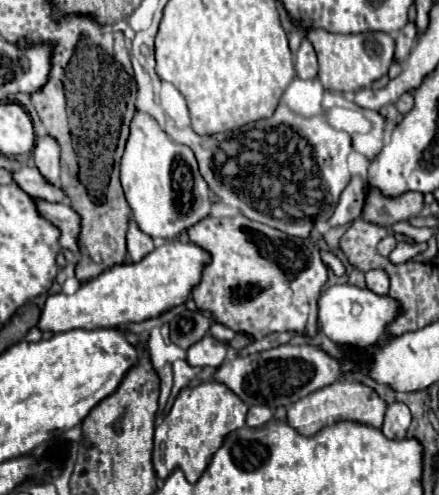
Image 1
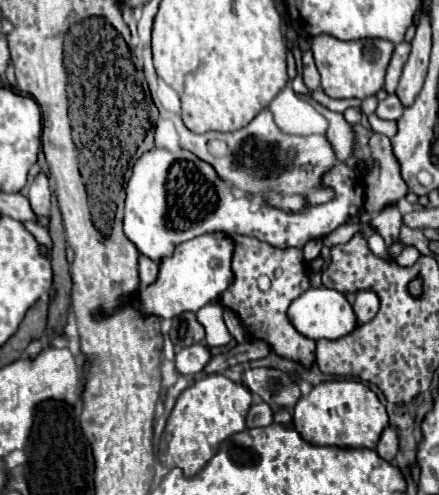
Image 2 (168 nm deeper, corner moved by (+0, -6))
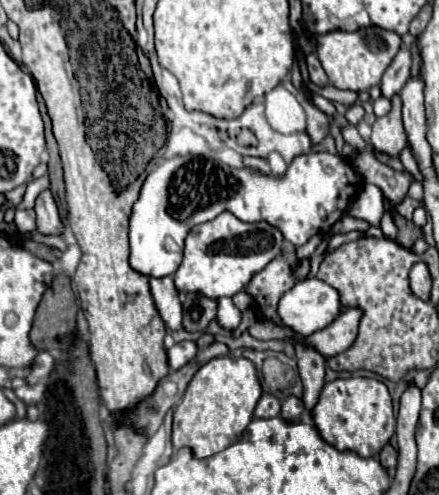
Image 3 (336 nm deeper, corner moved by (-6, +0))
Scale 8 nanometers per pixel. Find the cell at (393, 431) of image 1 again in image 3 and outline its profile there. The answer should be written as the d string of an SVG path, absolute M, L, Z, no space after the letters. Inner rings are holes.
M384 445L378 457L380 457L380 461L382 461L382 465L384 465L386 469L388 469L388 467L396 467L396 461L398 461L398 453L396 453L396 449L394 449L392 445Z

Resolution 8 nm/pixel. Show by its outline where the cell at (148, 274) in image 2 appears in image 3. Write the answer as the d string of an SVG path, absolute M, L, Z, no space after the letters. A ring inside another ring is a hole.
M150 277L150 289L152 289L156 309L164 319L164 323L172 331L182 329L182 305L178 299L178 291L174 289L172 277L160 277L160 279Z

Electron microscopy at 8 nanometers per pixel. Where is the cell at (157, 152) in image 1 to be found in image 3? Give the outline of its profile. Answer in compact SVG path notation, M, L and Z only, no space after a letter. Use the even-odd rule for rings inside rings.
M310 153L296 157L290 165L284 177L268 177L252 169L234 169L218 159L206 159L206 157L172 157L160 163L144 181L140 195L132 207L130 215L130 265L152 277L164 277L172 275L180 261L184 251L184 239L188 231L200 223L212 221L224 211L230 211L240 221L246 223L260 223L266 221L272 227L276 227L286 241L300 247L304 245L312 235L328 233L338 219L346 213L350 207L350 201L358 193L362 185L360 175L352 169L346 157L332 155L332 153Z

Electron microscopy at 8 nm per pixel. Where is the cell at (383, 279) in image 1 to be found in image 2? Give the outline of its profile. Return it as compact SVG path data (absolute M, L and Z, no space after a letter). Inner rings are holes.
M360 291L356 295L356 301L352 305L352 309L356 311L356 323L358 327L368 323L376 313L378 313L378 307L380 307L380 301L376 297L376 293L372 291Z

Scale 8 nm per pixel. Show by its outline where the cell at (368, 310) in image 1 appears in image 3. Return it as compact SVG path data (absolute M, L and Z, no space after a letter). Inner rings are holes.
M320 279L298 281L294 285L294 289L286 291L282 295L280 303L278 303L278 315L280 315L282 323L286 327L294 329L296 333L304 335L304 337L308 337L308 335L312 335L316 331L326 329L340 315L340 309L342 309L342 305L340 305L340 293L332 285L328 285L328 283L320 281Z

